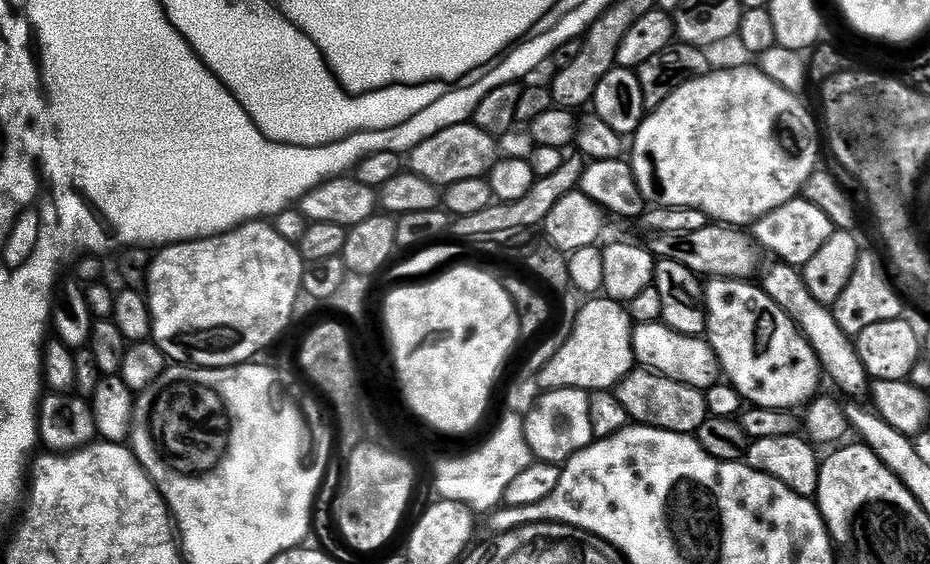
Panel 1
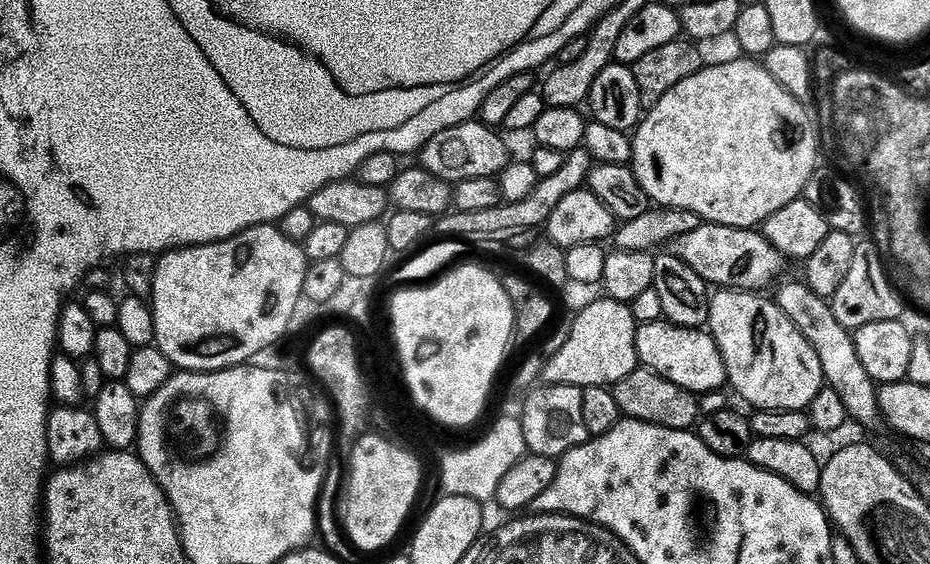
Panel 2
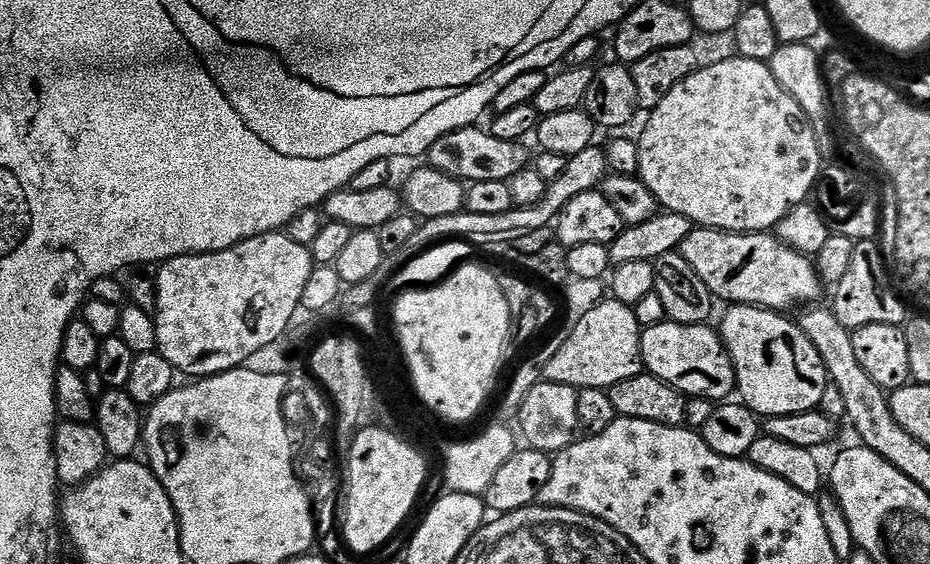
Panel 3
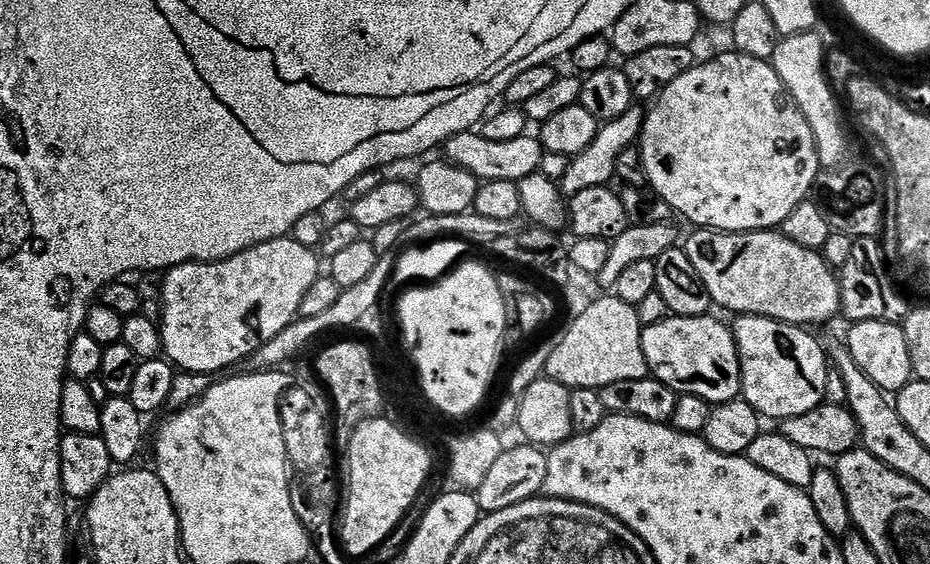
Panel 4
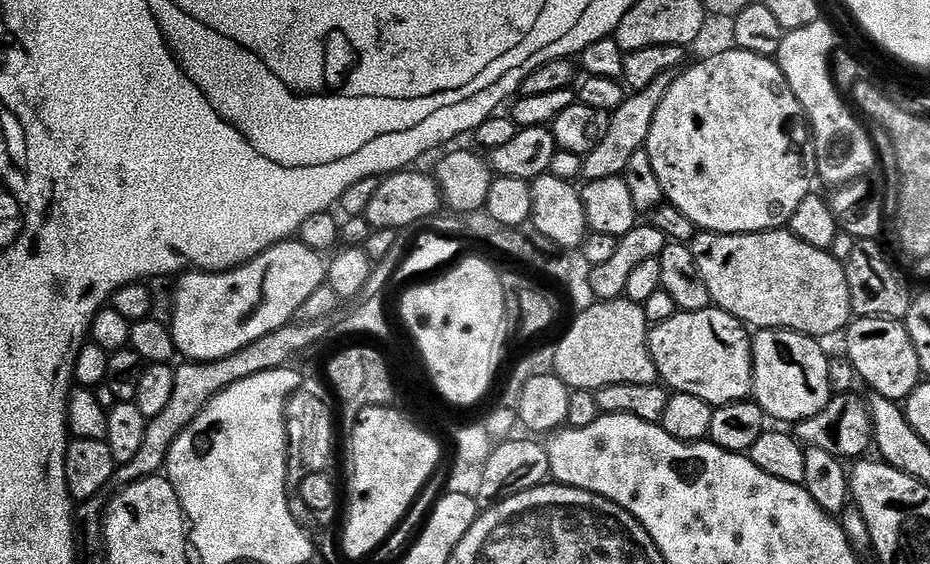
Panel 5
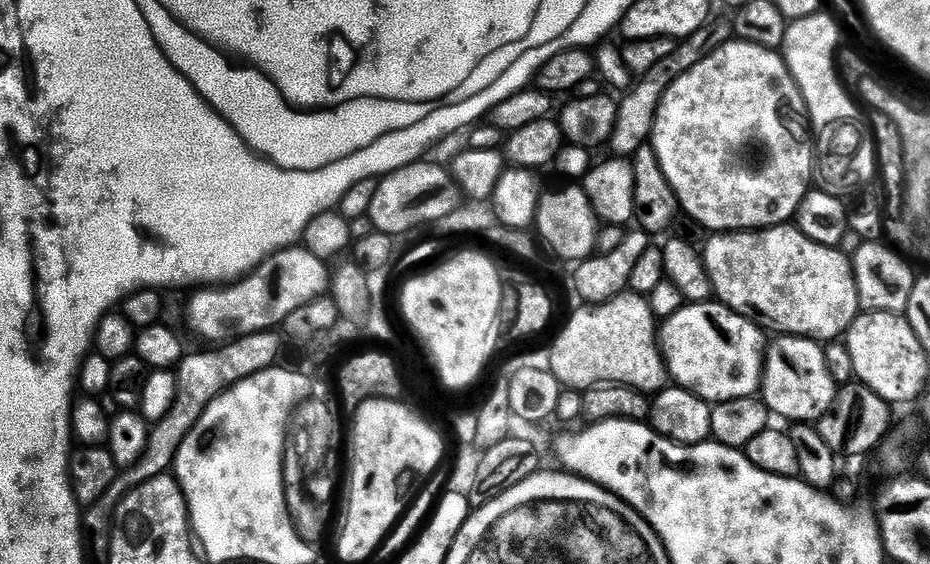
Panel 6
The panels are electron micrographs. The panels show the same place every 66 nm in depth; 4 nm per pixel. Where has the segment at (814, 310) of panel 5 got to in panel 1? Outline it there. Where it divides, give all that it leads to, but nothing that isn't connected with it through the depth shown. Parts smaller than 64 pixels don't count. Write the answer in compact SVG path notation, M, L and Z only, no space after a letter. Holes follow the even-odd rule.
M710 222L702 230L689 232L662 232L653 235L646 247L654 253L657 260L682 262L690 270L694 270L701 278L719 278L721 280L751 281L756 271L759 273L762 249L747 231L736 226L725 226L719 222Z

